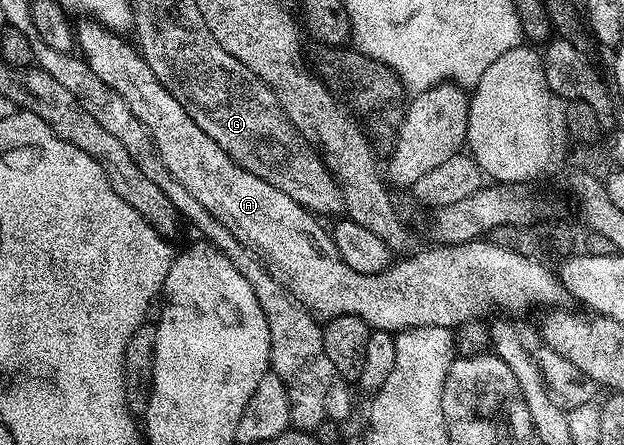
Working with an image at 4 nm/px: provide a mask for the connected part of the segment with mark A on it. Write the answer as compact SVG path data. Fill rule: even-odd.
M82 17L79 20L76 23L76 47L81 58L89 63L92 73L96 73L96 77L100 77L100 81L104 81L108 89L115 91L128 105L128 109L146 126L168 173L172 173L172 177L176 177L176 181L180 181L180 185L184 185L184 189L188 189L188 193L192 193L192 197L196 197L196 201L200 201L200 205L204 205L204 209L208 209L212 217L221 221L224 229L228 229L228 233L232 233L236 241L250 248L272 273L272 277L276 277L276 281L280 281L288 289L290 296L315 316L328 320L341 315L355 315L373 330L391 333L417 327L453 329L464 321L475 318L474 287L480 294L487 295L492 302L499 303L502 307L530 307L534 301L542 303L549 295L559 294L559 284L551 271L549 273L542 264L545 262L528 255L512 253L508 249L500 249L489 241L456 243L434 251L422 251L411 259L402 259L399 263L397 260L375 275L356 273L356 269L352 269L352 265L348 265L338 255L334 236L327 228L325 231L318 224L321 223L319 216L292 201L288 193L280 193L276 185L268 185L268 181L256 177L256 173L248 173L248 169L236 165L236 161L232 161L232 157L224 153L224 149L220 149L220 145L216 145L216 141L212 141L212 137L208 137L208 133L204 133L204 129L200 129L200 125L192 121L192 117L188 117L184 105L180 105L180 101L176 101L176 97L172 97L172 93L164 89L164 85L160 85L156 73L148 69L148 61L142 59L142 52L129 38L126 40L119 32L111 31L93 17Z

